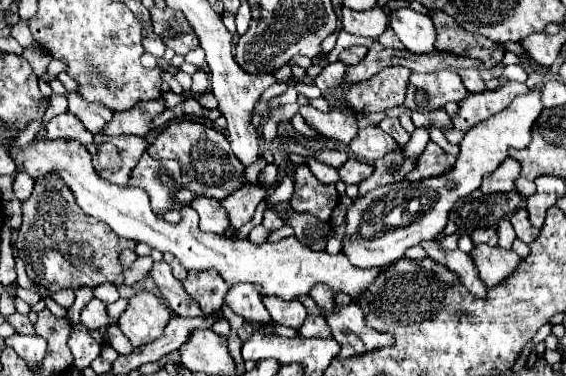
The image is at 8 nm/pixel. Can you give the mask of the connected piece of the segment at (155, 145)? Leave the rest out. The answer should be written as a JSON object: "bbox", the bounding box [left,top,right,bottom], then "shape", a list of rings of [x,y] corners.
{"bbox":[148,121,244,199],"shape":[[[174,121],[164,131],[158,133],[158,137],[148,147],[148,155],[154,159],[174,159],[178,161],[182,169],[182,187],[192,193],[202,193],[212,199],[222,199],[236,189],[242,189],[244,179],[244,165],[240,159],[232,153],[228,139],[212,129],[204,127],[200,123],[188,123],[188,121]]]}

